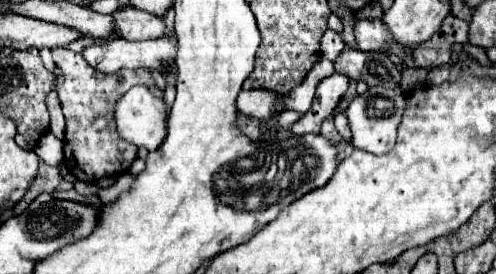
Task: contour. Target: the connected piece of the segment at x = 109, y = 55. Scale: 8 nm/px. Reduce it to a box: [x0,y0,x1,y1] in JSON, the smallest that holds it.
[83,37,177,73]

